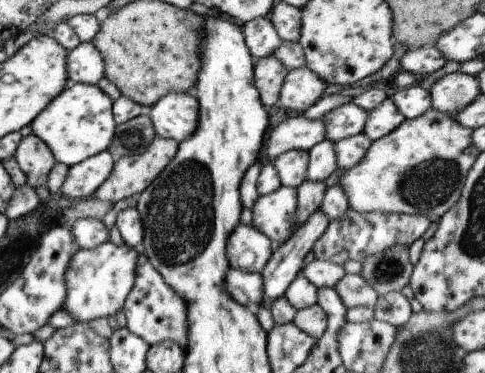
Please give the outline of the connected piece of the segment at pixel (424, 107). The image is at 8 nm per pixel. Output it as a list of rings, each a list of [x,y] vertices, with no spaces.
[[[424,85],[399,89],[393,95],[390,94],[388,99],[391,100],[391,104],[395,104],[395,110],[404,120],[419,117],[431,109],[429,92]]]

